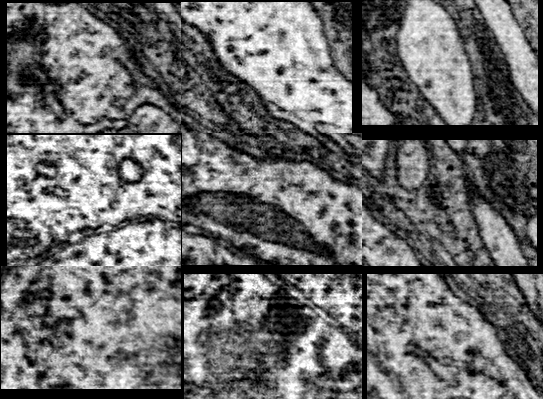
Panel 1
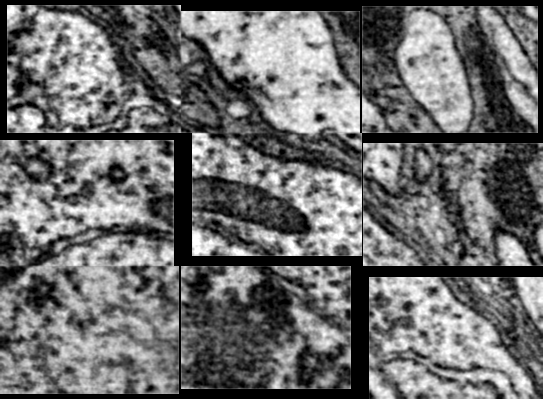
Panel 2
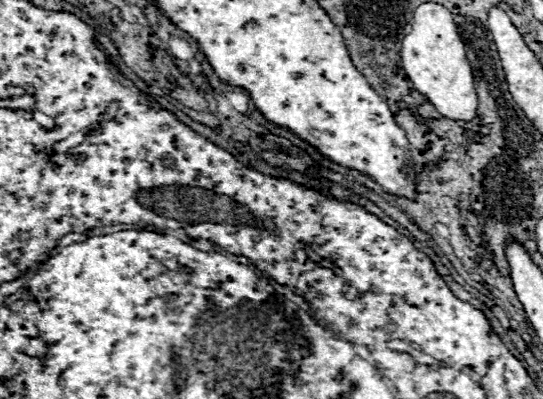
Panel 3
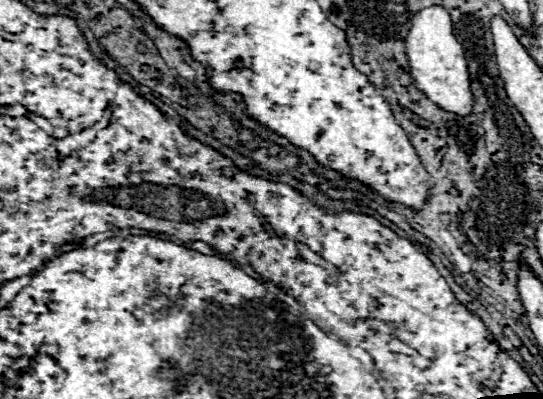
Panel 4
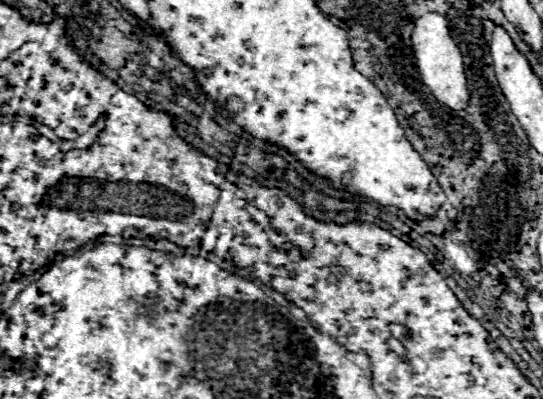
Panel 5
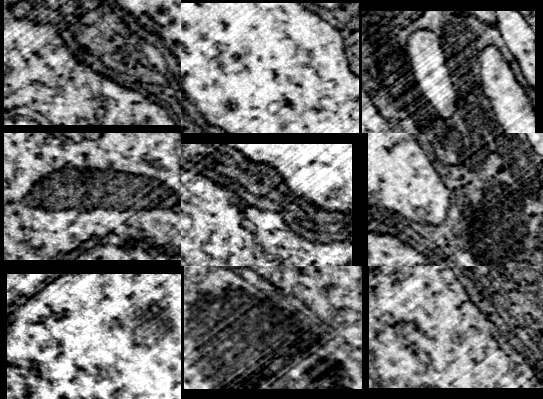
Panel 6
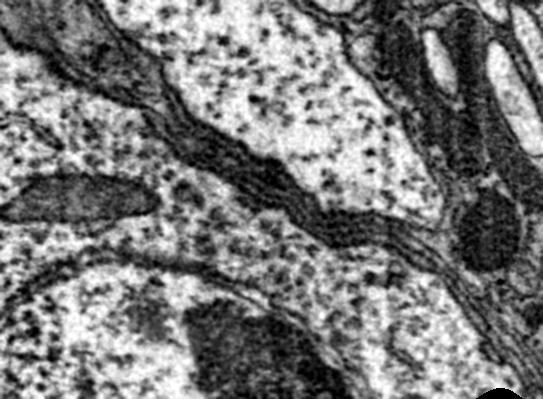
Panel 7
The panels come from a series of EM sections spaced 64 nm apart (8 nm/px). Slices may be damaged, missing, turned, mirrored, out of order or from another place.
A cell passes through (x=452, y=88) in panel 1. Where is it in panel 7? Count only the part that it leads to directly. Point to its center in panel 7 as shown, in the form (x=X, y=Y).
(x=437, y=58)

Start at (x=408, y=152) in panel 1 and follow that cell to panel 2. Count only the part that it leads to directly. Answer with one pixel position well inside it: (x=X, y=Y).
(x=425, y=165)

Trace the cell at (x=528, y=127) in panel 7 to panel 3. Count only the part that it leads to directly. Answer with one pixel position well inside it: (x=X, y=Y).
(x=532, y=89)

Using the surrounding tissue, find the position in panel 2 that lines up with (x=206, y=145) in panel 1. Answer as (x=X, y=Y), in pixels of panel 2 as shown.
(x=216, y=135)

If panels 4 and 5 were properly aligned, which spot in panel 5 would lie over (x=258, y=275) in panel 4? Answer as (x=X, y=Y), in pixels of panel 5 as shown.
(x=258, y=275)

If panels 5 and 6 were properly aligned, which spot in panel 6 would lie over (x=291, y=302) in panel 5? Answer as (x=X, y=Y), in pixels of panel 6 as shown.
(x=293, y=291)

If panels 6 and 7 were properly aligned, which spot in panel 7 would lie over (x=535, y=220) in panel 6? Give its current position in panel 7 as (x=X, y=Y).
(x=530, y=220)

